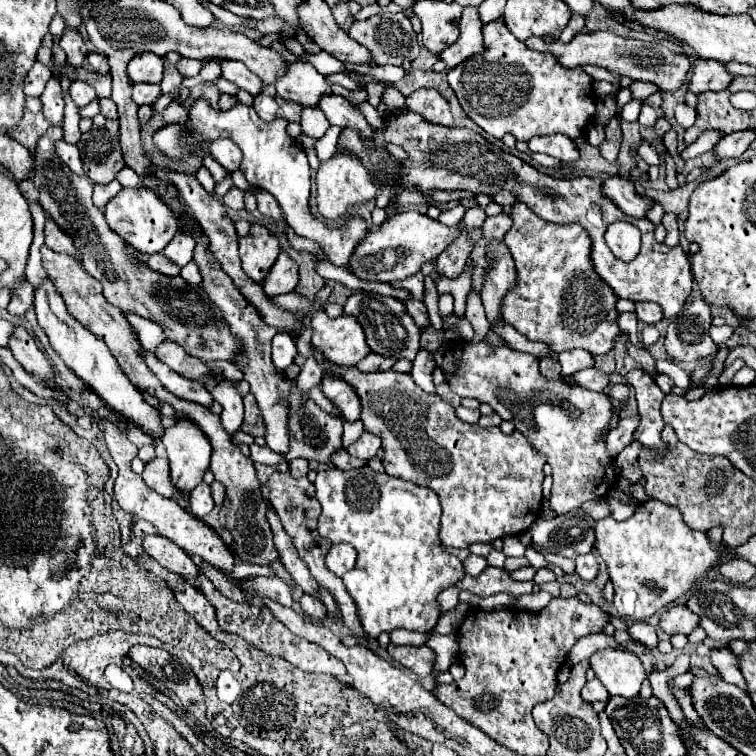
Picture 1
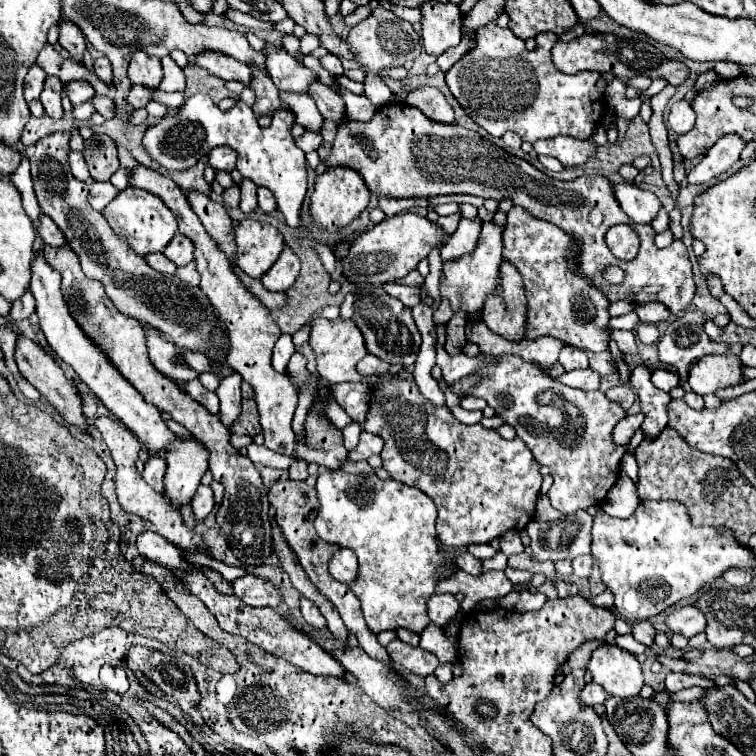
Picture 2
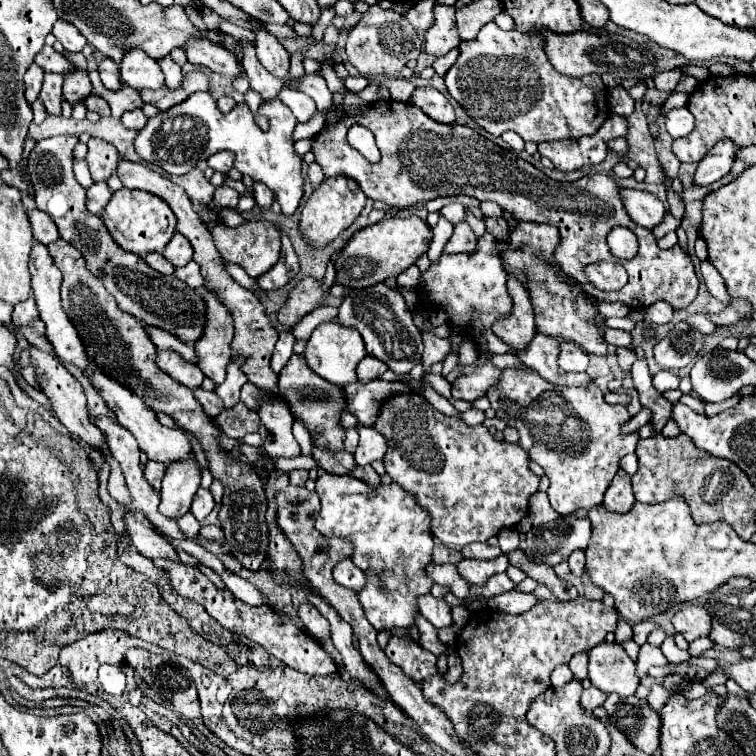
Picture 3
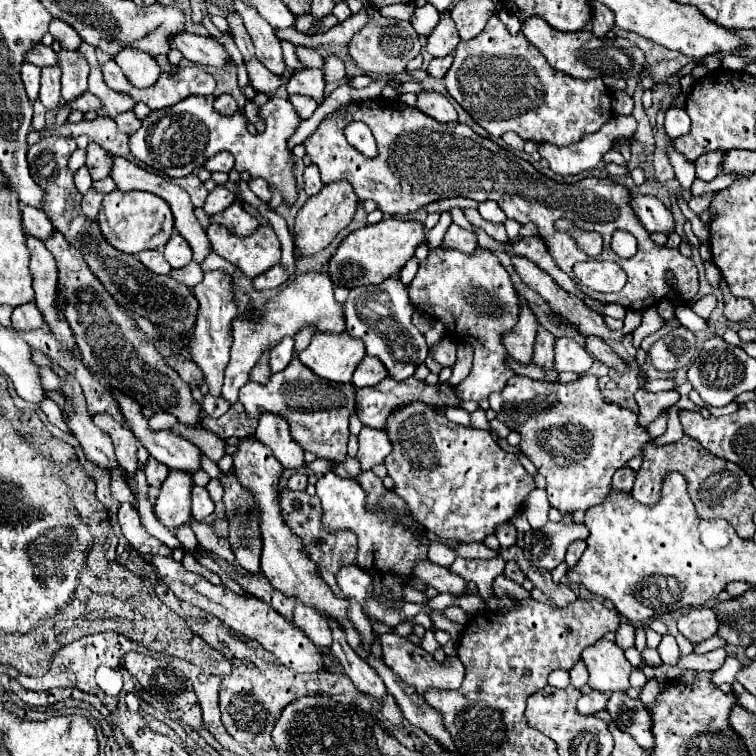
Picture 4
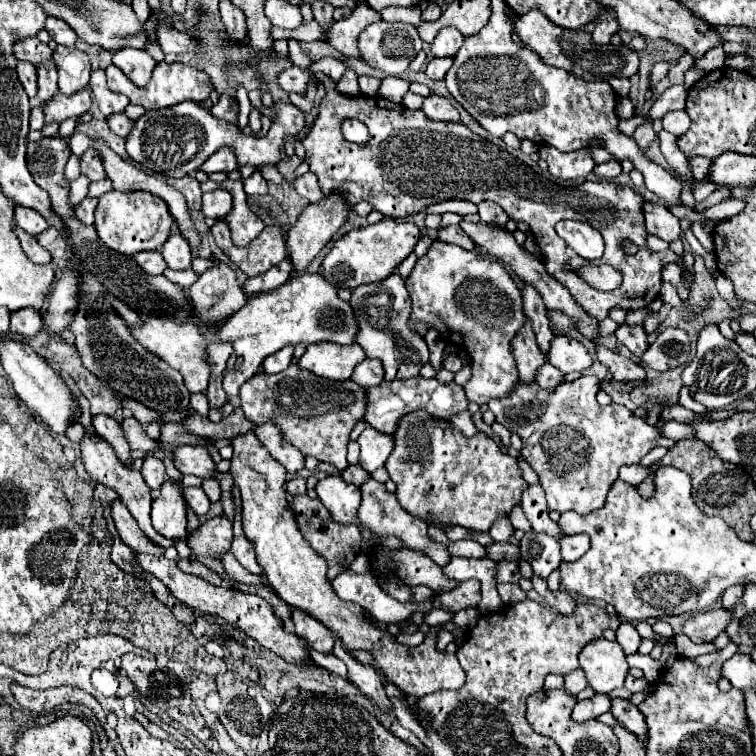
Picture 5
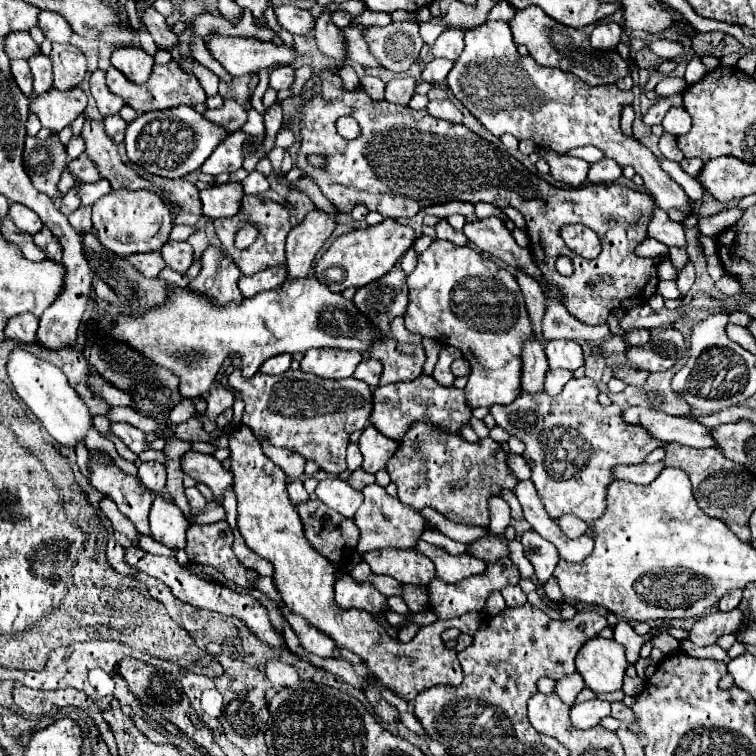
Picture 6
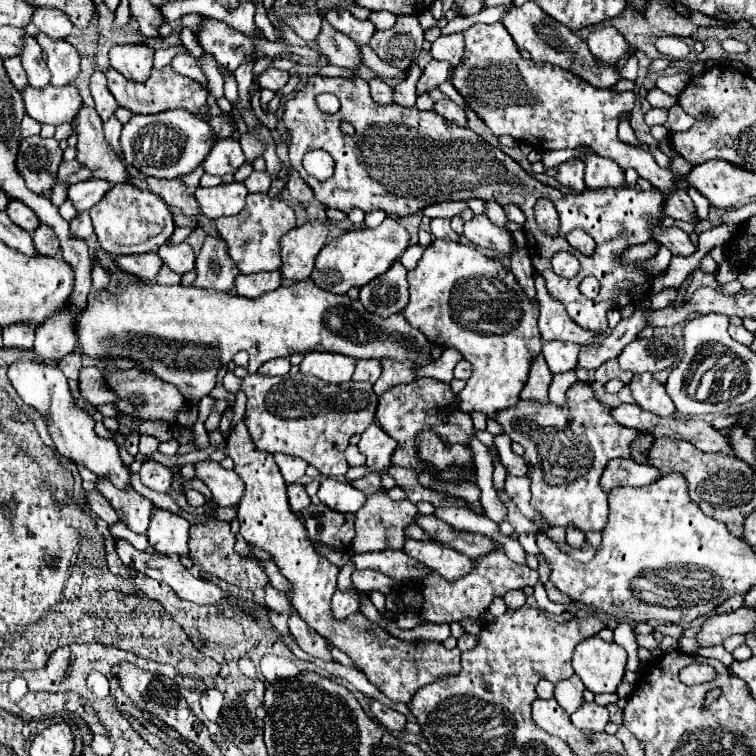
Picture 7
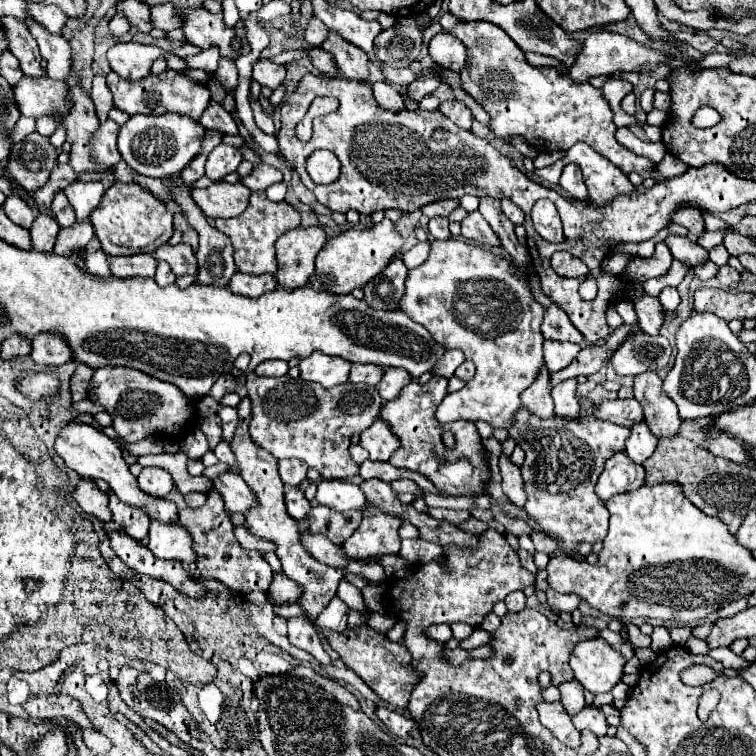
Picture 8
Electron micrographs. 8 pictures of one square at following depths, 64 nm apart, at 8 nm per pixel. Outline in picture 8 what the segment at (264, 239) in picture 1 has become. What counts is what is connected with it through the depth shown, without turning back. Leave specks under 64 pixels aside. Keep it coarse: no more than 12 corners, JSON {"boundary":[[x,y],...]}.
{"boundary":[[252,192],[244,214],[216,220],[244,274],[274,274],[274,242],[300,212]]}

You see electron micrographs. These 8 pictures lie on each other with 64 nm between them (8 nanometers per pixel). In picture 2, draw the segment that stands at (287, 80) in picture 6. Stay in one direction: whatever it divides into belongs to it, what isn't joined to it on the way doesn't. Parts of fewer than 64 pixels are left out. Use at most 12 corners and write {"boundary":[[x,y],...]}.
{"boundary":[[314,80],[308,94],[314,98],[320,114],[340,122],[344,102],[340,94]]}

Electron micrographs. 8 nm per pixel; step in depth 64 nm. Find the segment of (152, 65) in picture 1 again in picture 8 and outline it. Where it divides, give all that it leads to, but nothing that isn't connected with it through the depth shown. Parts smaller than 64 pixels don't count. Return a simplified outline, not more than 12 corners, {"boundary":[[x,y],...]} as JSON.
{"boundary":[[138,42],[108,50],[110,68],[128,80],[150,74],[154,60],[187,70],[182,58]]}

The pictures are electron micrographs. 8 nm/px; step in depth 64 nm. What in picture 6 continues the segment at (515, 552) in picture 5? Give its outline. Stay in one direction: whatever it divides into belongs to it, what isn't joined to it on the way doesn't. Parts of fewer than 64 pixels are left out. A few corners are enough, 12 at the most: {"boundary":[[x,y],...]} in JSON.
{"boundary":[[496,536],[468,544],[468,554],[492,562],[508,550]]}

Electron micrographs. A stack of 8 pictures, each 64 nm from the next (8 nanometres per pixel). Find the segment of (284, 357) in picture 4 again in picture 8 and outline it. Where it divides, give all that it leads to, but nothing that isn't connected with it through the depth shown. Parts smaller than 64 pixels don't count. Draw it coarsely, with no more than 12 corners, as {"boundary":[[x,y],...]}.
{"boundary":[[266,360],[254,370],[258,376],[284,376],[288,362]]}

